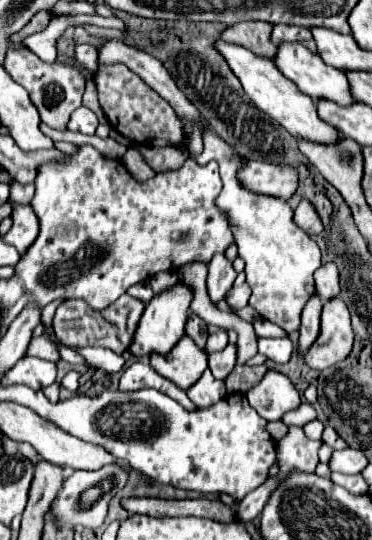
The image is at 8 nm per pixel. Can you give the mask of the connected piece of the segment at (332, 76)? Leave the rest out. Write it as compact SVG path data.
M287 42L287 44L281 44L277 48L277 56L273 60L279 70L283 70L285 76L289 76L289 80L293 80L297 84L297 88L311 96L313 100L331 100L335 104L341 104L341 106L351 106L355 104L355 98L351 96L351 86L349 86L349 80L347 80L347 74L343 70L337 70L333 66L327 66L319 54L313 54L309 52L303 44L299 42Z

